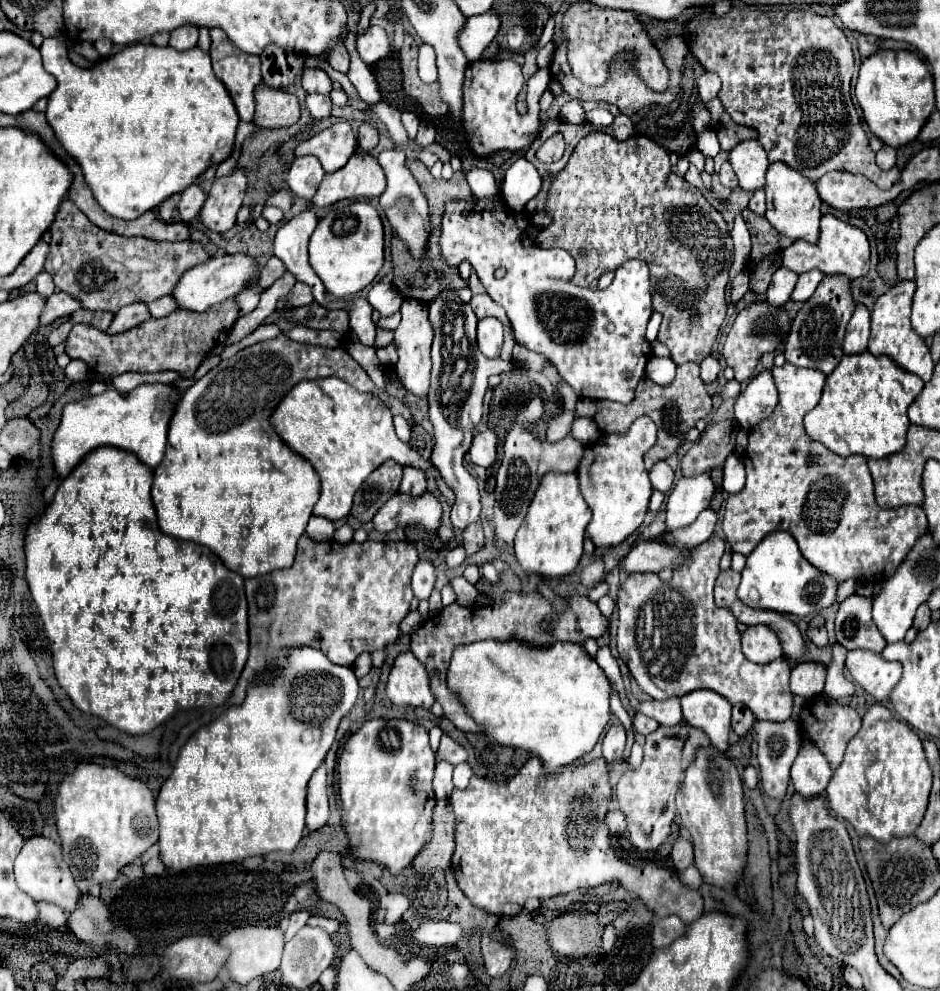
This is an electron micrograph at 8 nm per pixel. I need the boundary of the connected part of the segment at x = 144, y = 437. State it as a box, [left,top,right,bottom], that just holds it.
[51,383,183,479]

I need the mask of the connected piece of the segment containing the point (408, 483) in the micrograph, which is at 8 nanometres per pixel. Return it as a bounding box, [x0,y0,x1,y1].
[399,467,427,497]

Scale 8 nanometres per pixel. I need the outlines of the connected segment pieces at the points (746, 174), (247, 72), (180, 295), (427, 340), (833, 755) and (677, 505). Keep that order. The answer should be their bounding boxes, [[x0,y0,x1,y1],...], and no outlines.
[[729,139,769,191],[209,27,261,121],[171,255,259,313],[393,297,433,397],[799,695,861,771],[667,473,715,529]]

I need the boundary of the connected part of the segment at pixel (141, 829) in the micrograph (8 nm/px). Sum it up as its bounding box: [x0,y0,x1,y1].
[55,763,159,893]

